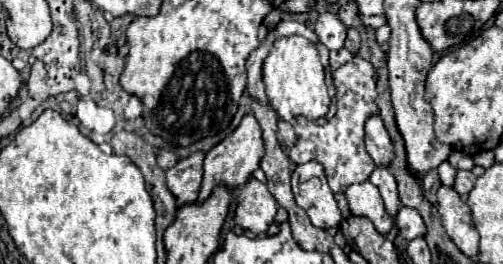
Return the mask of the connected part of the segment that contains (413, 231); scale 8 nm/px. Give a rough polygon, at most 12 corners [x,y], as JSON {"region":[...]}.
{"region":[[402,207],[396,227],[406,241],[422,237],[426,225],[416,209]]}

